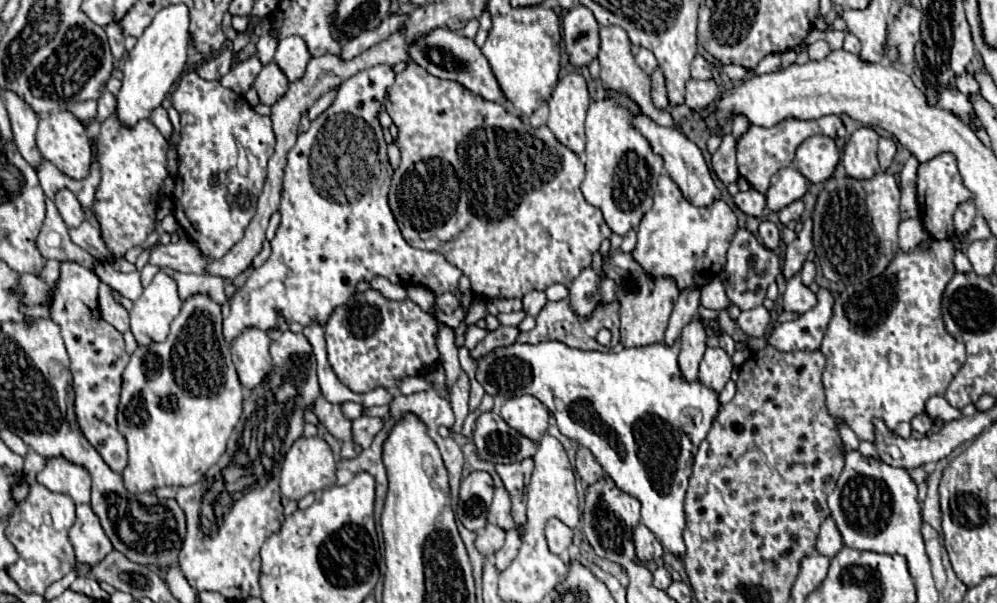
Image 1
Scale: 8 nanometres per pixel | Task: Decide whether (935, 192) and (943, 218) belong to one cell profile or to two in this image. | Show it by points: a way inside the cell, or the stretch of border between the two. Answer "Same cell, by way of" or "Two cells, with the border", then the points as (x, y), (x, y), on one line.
Same cell, by way of (941, 216)

